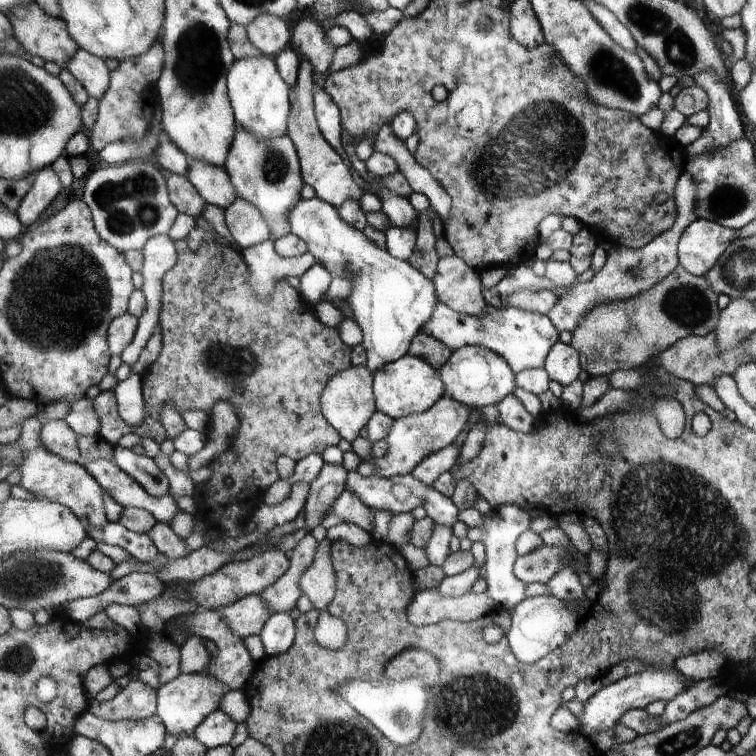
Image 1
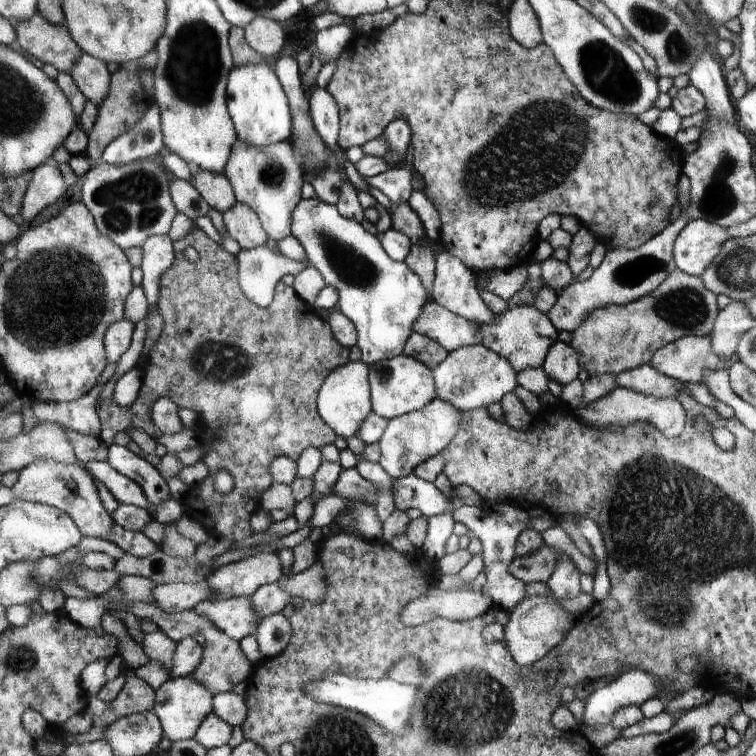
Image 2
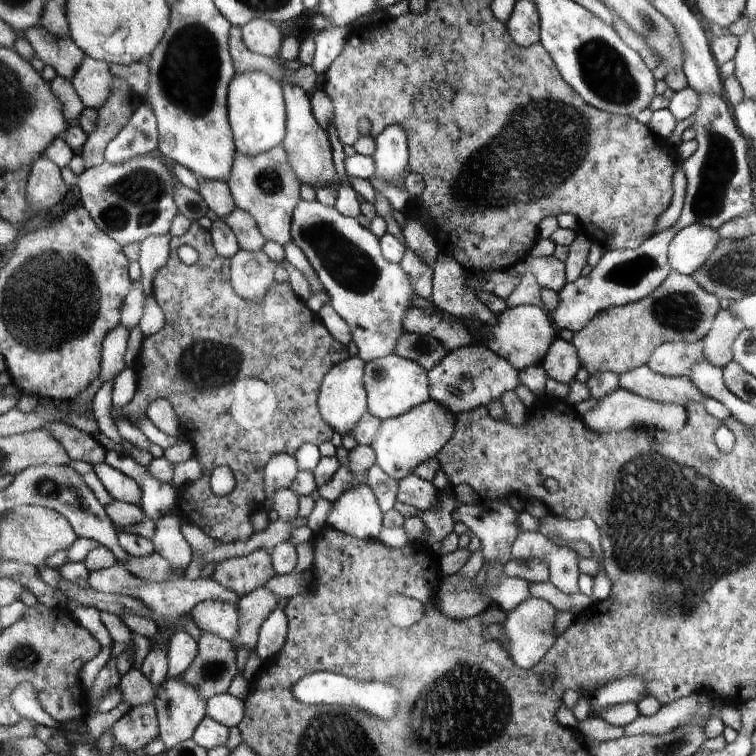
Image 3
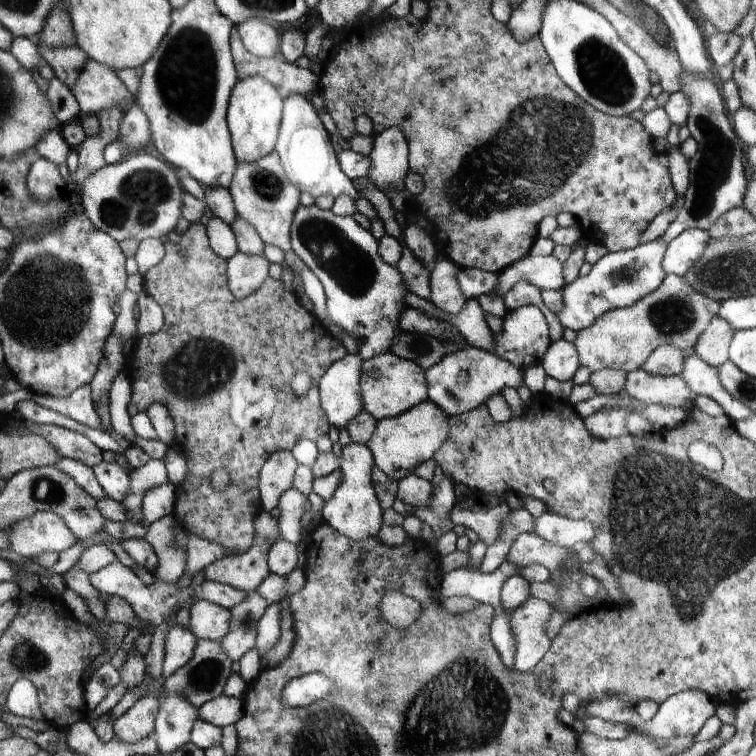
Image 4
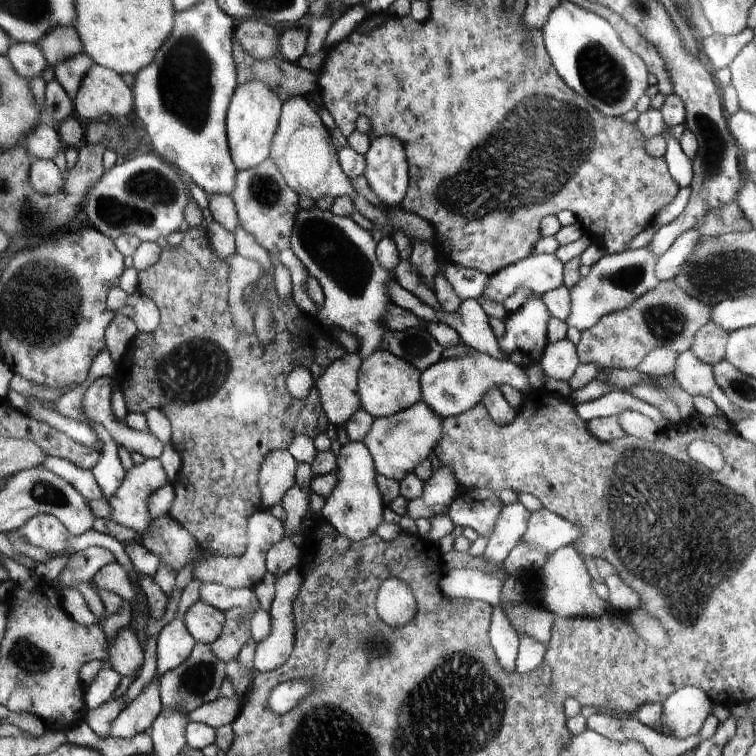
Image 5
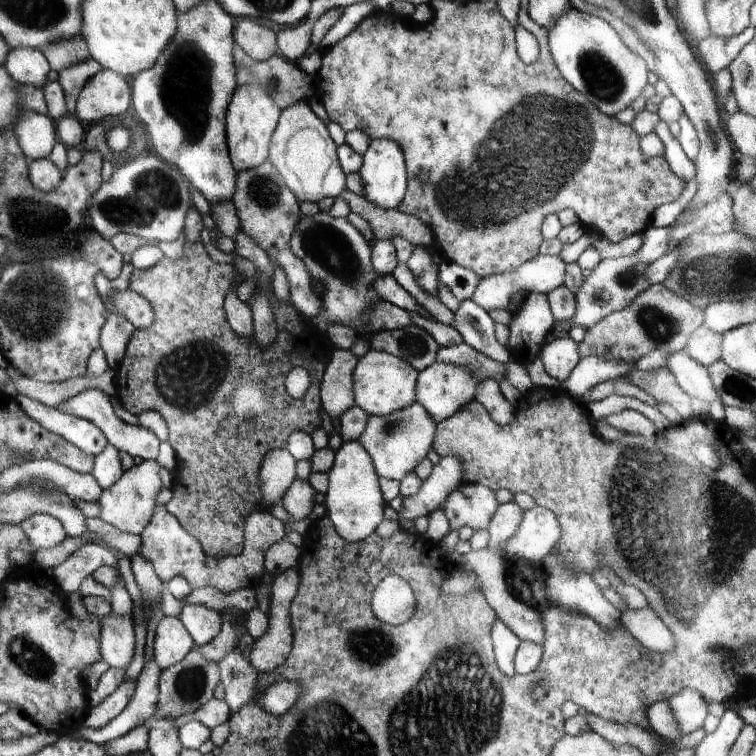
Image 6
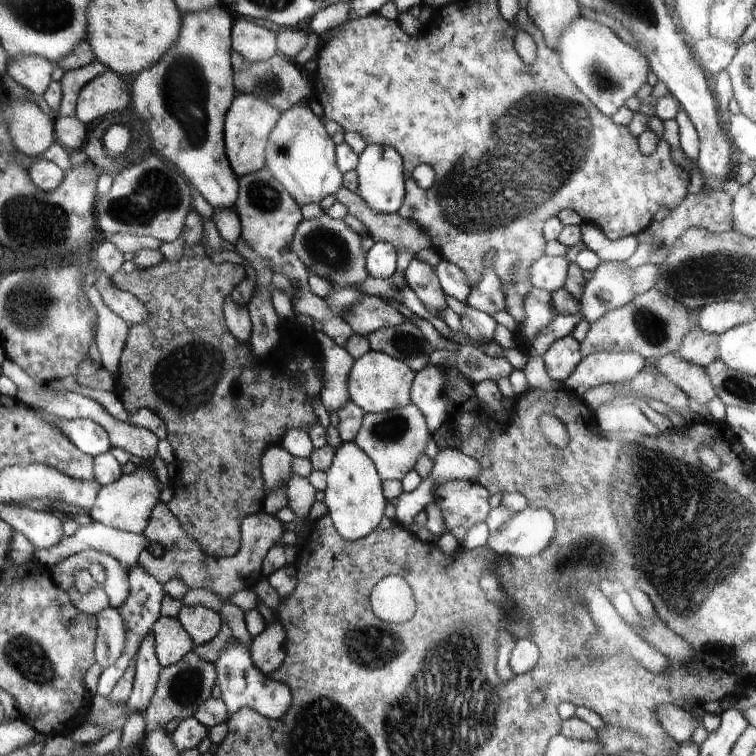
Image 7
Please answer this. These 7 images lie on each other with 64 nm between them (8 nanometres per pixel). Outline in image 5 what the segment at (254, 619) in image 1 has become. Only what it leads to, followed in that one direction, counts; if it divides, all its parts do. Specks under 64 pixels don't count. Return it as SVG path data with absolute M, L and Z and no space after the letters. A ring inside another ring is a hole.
M199 600L190 606L184 622L197 643L211 644L223 632L225 614L224 611Z

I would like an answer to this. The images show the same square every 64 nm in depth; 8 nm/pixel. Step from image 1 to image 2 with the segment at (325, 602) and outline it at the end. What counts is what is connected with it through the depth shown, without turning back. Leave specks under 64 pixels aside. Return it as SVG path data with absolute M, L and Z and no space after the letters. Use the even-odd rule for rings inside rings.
M319 551L317 561L314 562L312 566L309 566L305 571L295 574L294 576L288 578L282 577L276 583L280 583L286 590L289 590L293 596L301 596L311 603L321 603L327 595L327 584L325 582L325 570L319 560Z

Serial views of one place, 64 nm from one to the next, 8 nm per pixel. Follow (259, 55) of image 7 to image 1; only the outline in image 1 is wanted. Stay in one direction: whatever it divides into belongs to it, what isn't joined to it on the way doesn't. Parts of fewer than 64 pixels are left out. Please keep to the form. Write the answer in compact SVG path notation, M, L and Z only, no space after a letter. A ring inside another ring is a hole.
M261 14L246 27L248 38L262 55L276 57L290 42L286 22L276 15Z

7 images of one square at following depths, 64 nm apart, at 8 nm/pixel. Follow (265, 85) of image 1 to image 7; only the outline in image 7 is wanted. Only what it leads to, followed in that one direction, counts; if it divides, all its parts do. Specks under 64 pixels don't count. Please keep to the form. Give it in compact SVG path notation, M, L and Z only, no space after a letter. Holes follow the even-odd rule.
M237 92L235 100L225 116L225 149L229 163L239 178L263 169L266 165L267 146L270 134L282 116L276 107L253 94Z

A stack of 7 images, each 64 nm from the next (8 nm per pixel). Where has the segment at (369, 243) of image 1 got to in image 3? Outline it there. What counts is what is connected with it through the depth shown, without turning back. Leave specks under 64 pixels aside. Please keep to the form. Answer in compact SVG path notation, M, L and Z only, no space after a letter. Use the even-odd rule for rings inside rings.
M300 200L291 224L291 240L306 255L316 278L331 296L330 306L348 323L352 342L357 346L358 356L366 363L396 353L400 338L404 334L404 320L416 308L417 290L414 280L399 265L388 261L381 250L380 240L364 228L354 217L347 217L336 210L335 205L324 205L320 201Z

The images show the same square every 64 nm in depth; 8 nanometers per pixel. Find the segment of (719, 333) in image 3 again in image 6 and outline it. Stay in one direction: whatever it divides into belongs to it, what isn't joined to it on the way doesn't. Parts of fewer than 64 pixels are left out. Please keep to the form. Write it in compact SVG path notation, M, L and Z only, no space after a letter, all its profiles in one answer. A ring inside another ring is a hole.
M702 326L688 338L682 352L700 366L710 367L723 357L723 334L712 332Z

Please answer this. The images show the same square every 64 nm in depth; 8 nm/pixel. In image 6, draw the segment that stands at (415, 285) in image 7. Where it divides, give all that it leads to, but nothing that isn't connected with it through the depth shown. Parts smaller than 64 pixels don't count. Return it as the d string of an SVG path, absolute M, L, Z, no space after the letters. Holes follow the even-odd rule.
M414 248L414 252L407 262L410 274L414 276L414 282L418 288L426 292L426 296L438 298L439 272L438 265L434 264L427 248Z

